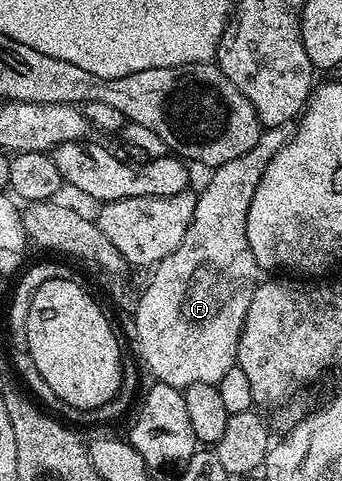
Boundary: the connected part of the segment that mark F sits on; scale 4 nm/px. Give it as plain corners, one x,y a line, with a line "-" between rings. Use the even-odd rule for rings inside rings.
264,127
253,148
242,153
242,157
234,157
234,161
226,161
209,174
212,176
204,192
201,190
196,196
194,217
186,229
186,237
182,237
182,245
178,245
170,257
155,264
148,284
142,287
134,314
136,347
140,350
139,362
148,366
153,380
181,389
195,383
217,384
230,368
236,366
240,330
246,321
246,309
250,309
250,297
254,297
258,282
254,253
250,253
250,241
246,241
246,217
250,213
250,201
254,201
254,189
266,165
270,165
289,138
288,127

